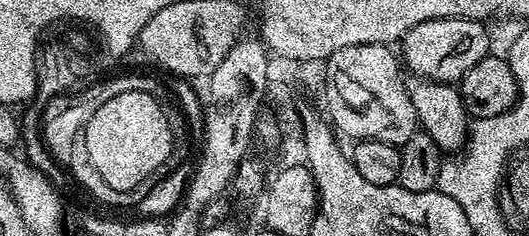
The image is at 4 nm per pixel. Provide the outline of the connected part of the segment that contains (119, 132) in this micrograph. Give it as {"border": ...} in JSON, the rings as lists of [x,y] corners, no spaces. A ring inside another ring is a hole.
{"border":[[[124,91],[104,103],[86,124],[89,158],[96,171],[116,191],[128,191],[143,183],[174,149],[175,126],[170,124],[162,103],[150,93]]]}

